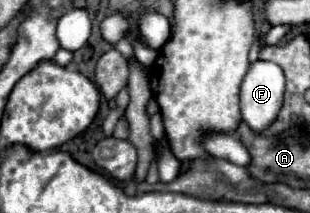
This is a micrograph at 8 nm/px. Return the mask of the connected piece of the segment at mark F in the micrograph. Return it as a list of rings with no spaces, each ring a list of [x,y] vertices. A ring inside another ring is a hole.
[[[257,59],[249,65],[241,83],[241,117],[253,127],[263,131],[271,125],[283,105],[285,75],[279,65]]]

